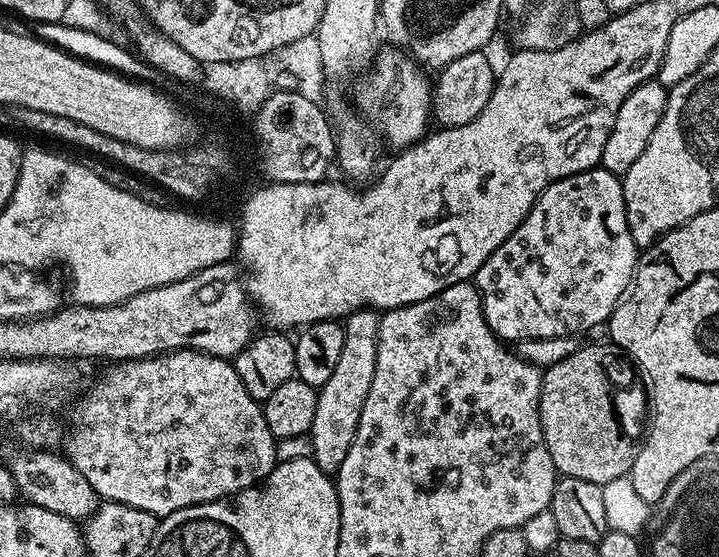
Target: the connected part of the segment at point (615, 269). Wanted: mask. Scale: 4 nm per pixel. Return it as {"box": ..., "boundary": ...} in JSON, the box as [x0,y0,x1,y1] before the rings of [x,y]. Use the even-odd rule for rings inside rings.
{"box":[474,166,638,342],"boundary":[[[599,166],[554,182],[536,200],[526,218],[482,262],[474,283],[480,292],[484,317],[490,330],[505,342],[558,338],[579,333],[579,328],[596,328],[605,323],[632,287],[638,249],[626,218],[621,177]]]}

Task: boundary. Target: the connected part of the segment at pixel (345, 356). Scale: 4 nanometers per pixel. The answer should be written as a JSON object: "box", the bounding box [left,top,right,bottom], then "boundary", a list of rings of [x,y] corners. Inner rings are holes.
{"box":[310,310,380,474],"boundary":[[[372,310],[351,312],[343,321],[344,341],[342,354],[334,374],[317,391],[318,410],[314,410],[314,422],[310,439],[312,441],[312,460],[326,473],[335,474],[350,451],[350,442],[358,430],[358,418],[362,418],[362,406],[366,394],[370,394],[370,382],[374,382],[374,366],[378,352],[378,326],[380,316]]]}

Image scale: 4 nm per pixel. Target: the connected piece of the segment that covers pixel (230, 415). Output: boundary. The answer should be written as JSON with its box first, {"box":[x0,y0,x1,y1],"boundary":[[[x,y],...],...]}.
{"box":[62,348,277,518],"boundary":[[[183,348],[177,352],[164,352],[161,356],[145,356],[143,360],[121,360],[105,368],[108,369],[105,370],[100,385],[90,389],[88,397],[73,410],[72,429],[69,432],[67,429],[66,443],[63,445],[65,448],[62,448],[63,455],[73,464],[74,469],[90,482],[101,501],[113,500],[131,508],[146,510],[151,516],[163,518],[174,510],[182,510],[195,504],[209,504],[212,500],[222,500],[233,496],[235,492],[241,492],[244,488],[251,488],[268,477],[276,467],[277,439],[272,435],[270,426],[266,426],[261,401],[246,394],[246,386],[242,386],[242,378],[238,378],[235,363],[229,362],[225,357]]]}

